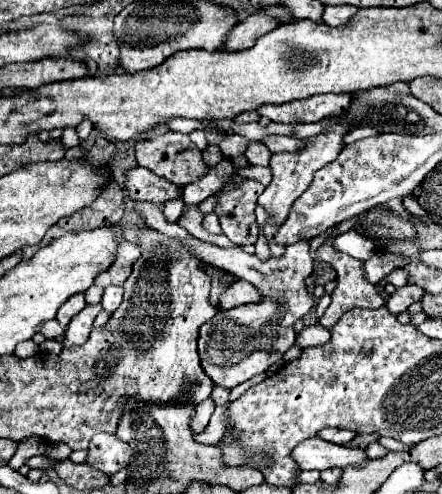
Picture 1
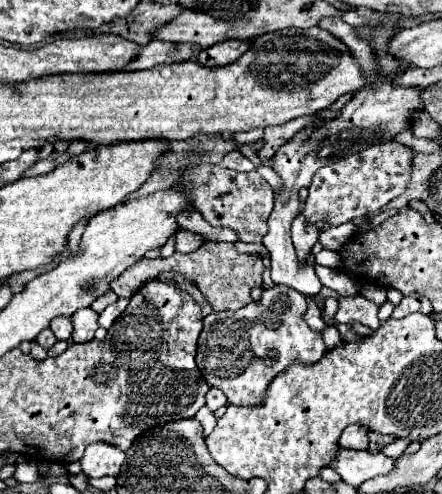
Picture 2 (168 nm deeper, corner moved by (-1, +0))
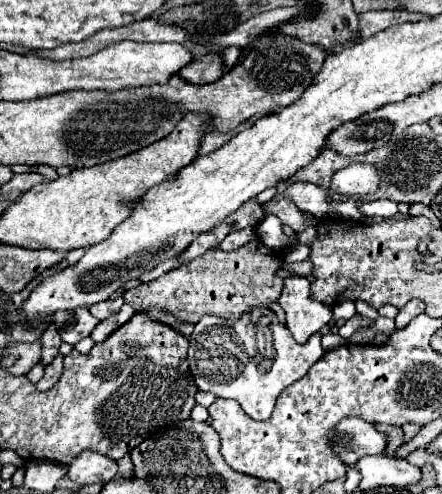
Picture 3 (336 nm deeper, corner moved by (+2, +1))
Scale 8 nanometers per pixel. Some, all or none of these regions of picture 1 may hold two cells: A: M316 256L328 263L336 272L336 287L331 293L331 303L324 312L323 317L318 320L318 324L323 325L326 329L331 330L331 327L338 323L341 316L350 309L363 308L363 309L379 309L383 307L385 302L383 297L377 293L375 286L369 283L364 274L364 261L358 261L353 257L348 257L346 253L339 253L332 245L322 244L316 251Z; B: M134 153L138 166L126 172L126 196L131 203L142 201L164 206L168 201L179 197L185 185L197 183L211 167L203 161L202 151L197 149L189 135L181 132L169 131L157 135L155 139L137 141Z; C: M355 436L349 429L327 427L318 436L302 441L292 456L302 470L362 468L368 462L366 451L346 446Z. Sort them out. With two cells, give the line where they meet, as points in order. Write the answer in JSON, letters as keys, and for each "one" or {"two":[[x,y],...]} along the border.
{"A":"one","B":{"two":[[138,166],[148,168],[161,178],[182,187]]},"C":{"two":[[318,435],[327,441],[345,445]]}}

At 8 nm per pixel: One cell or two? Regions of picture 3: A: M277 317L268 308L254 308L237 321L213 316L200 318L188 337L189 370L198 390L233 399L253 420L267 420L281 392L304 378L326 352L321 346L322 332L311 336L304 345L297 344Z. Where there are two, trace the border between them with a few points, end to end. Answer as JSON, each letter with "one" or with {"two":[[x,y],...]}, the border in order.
{"A":"one"}

